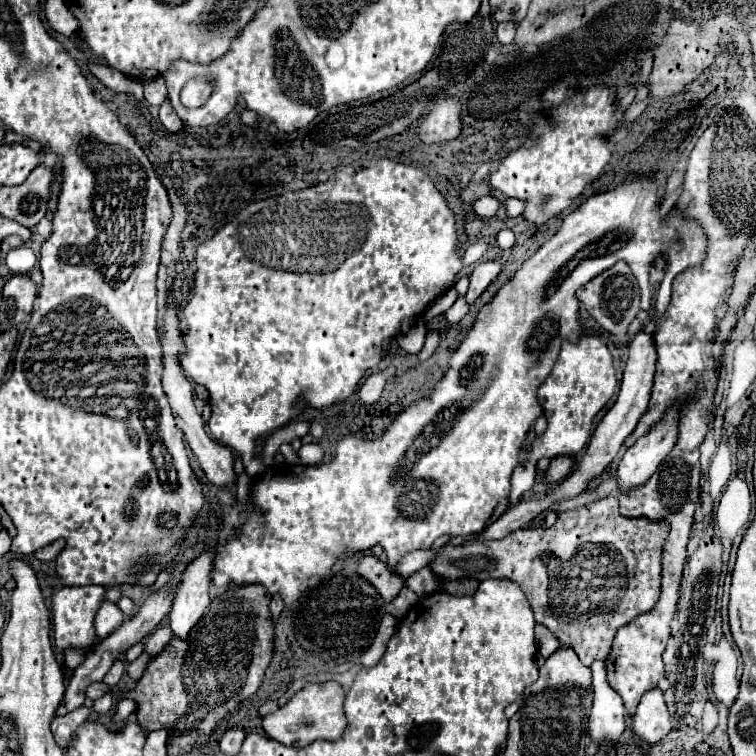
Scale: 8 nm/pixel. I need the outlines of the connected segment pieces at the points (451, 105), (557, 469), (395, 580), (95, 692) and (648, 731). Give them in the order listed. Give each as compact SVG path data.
M453 98L435 104L431 108L431 112L419 122L417 134L427 144L435 144L435 142L445 142L445 140L457 138L459 130L461 130L459 112L461 112L461 106Z
M557 456L551 460L551 466L547 470L547 482L559 482L567 478L573 472L575 458L573 456Z
M361 558L357 564L357 574L369 580L385 602L391 602L403 584L403 578L399 578L395 572L389 572L387 564L377 558Z
M93 682L93 684L87 688L87 698L99 700L99 698L103 698L107 692L111 692L111 688L109 688L105 682Z
M659 688L649 690L633 714L633 734L647 744L659 742L671 730L671 718Z

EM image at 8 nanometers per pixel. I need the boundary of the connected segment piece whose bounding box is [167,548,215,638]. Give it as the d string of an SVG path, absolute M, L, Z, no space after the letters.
M209 548L181 572L181 580L173 592L171 610L167 614L173 634L179 638L187 638L191 628L199 622L209 606L213 560L215 548Z

